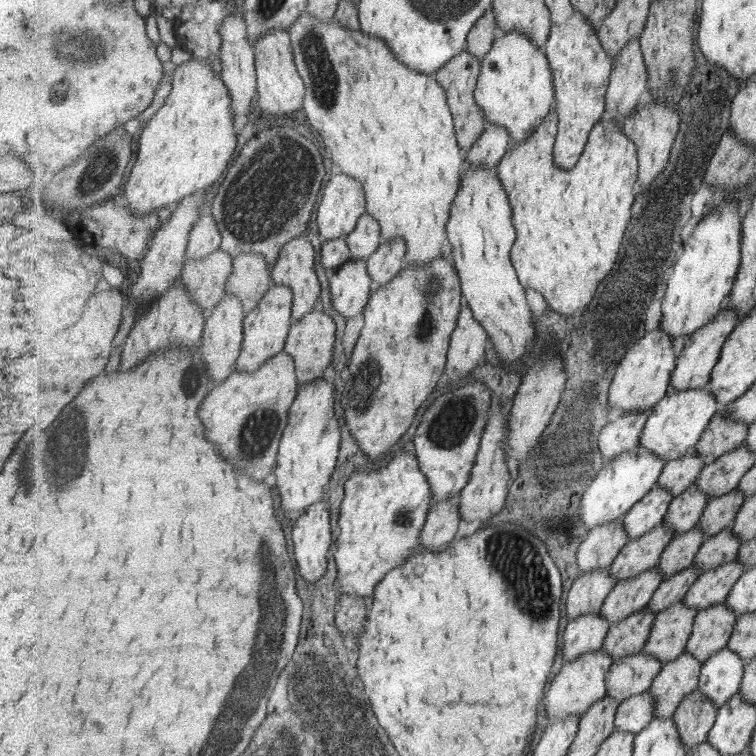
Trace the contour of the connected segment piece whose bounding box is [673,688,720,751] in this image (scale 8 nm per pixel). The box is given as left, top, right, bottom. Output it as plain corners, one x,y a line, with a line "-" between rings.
698,688
683,700
673,719
688,751
708,740
719,711
719,707

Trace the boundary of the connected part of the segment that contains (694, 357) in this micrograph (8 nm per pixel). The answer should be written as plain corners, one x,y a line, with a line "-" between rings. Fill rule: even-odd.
725,306
724,310
716,316
713,322
694,332
686,340
672,374
672,390
691,390
692,388
706,388
711,385
712,372
719,362
723,347
729,335
736,330
736,326
739,324
736,312

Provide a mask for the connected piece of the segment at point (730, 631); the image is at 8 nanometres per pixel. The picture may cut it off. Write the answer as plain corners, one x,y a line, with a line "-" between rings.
726,602
699,611
686,652
697,656
704,664
728,646
736,632
737,621
738,615

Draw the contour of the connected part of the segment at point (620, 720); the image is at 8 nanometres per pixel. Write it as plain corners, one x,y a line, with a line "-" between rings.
651,689
625,700
616,714
616,730
639,734
655,718
657,699
653,699

